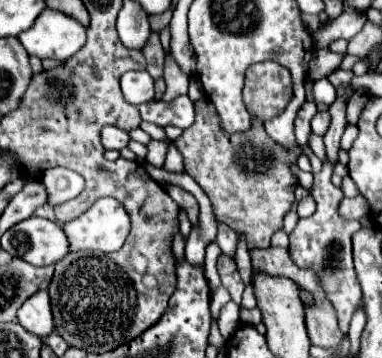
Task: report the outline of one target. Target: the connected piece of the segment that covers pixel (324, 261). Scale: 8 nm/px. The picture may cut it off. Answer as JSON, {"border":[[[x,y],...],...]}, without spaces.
{"border":[[[338,99],[330,105],[330,115],[332,115],[332,123],[324,135],[324,143],[326,143],[326,161],[322,163],[322,171],[318,171],[314,175],[314,189],[312,195],[318,203],[314,215],[300,219],[298,225],[294,227],[294,231],[290,233],[290,257],[298,267],[308,267],[312,271],[318,273],[322,287],[330,299],[330,303],[334,305],[336,313],[338,313],[338,323],[342,333],[348,333],[348,323],[352,319],[352,313],[356,311],[356,307],[362,301],[362,291],[360,291],[360,283],[356,279],[356,271],[352,265],[352,235],[356,231],[362,229],[360,221],[344,221],[338,213],[338,205],[344,199],[344,193],[340,187],[336,187],[330,179],[334,173],[334,165],[338,163],[338,151],[340,151],[340,137],[346,129],[346,101]]]}

